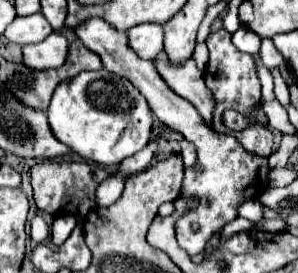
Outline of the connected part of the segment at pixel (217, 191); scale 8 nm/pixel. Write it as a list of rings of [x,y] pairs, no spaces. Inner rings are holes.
[[[98,16],[88,18],[86,22],[78,24],[74,32],[86,48],[90,48],[102,58],[106,70],[122,78],[128,78],[142,92],[142,96],[148,100],[150,110],[156,114],[158,120],[162,120],[172,130],[180,132],[186,140],[190,140],[196,146],[198,160],[192,168],[186,168],[180,196],[196,198],[198,206],[186,210],[186,214],[182,214],[176,220],[176,240],[180,248],[184,248],[190,256],[204,252],[204,244],[208,244],[208,240],[214,234],[222,232],[222,228],[228,222],[238,218],[240,204],[244,200],[254,200],[262,194],[264,186],[268,184],[268,174],[270,174],[268,158],[260,158],[256,154],[242,150],[242,144],[234,136],[218,134],[210,126],[206,126],[206,120],[198,114],[198,110],[194,110],[190,102],[186,102],[184,98],[180,98],[176,92],[168,88],[168,84],[156,72],[154,64],[134,54],[134,50],[128,44],[126,32],[114,30],[106,20]]]

